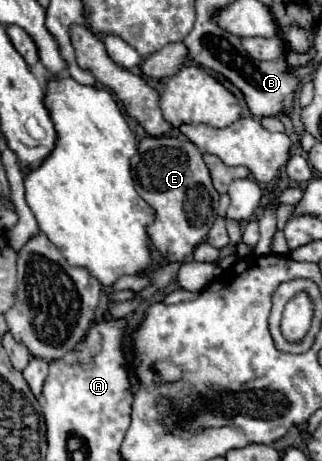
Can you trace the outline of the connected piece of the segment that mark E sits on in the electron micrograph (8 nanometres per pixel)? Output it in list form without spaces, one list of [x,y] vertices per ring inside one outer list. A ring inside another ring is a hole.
[[[145,137],[133,157],[133,173],[135,187],[139,187],[137,193],[157,211],[155,223],[149,225],[149,237],[155,249],[167,261],[183,263],[217,219],[215,203],[219,203],[219,193],[211,183],[203,153],[191,141],[179,137]]]

